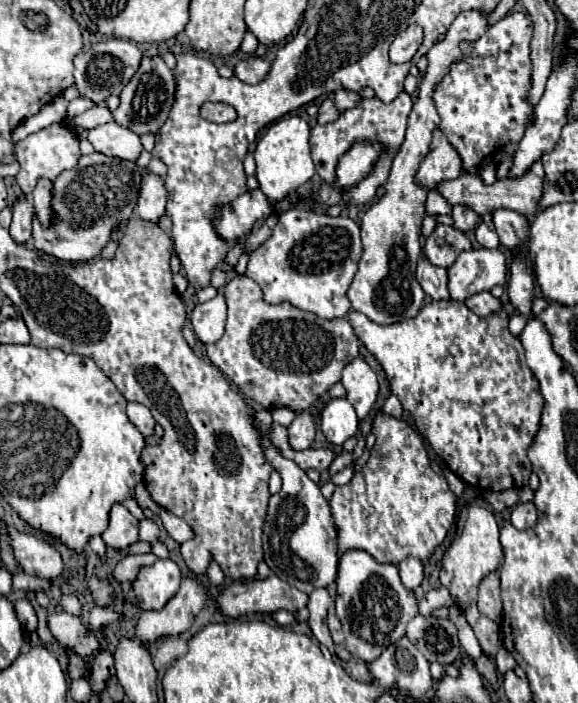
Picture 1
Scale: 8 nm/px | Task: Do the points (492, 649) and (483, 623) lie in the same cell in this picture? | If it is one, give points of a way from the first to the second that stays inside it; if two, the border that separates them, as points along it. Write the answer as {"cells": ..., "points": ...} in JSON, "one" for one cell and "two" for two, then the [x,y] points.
{"cells":"one","points":[[487,645]]}

